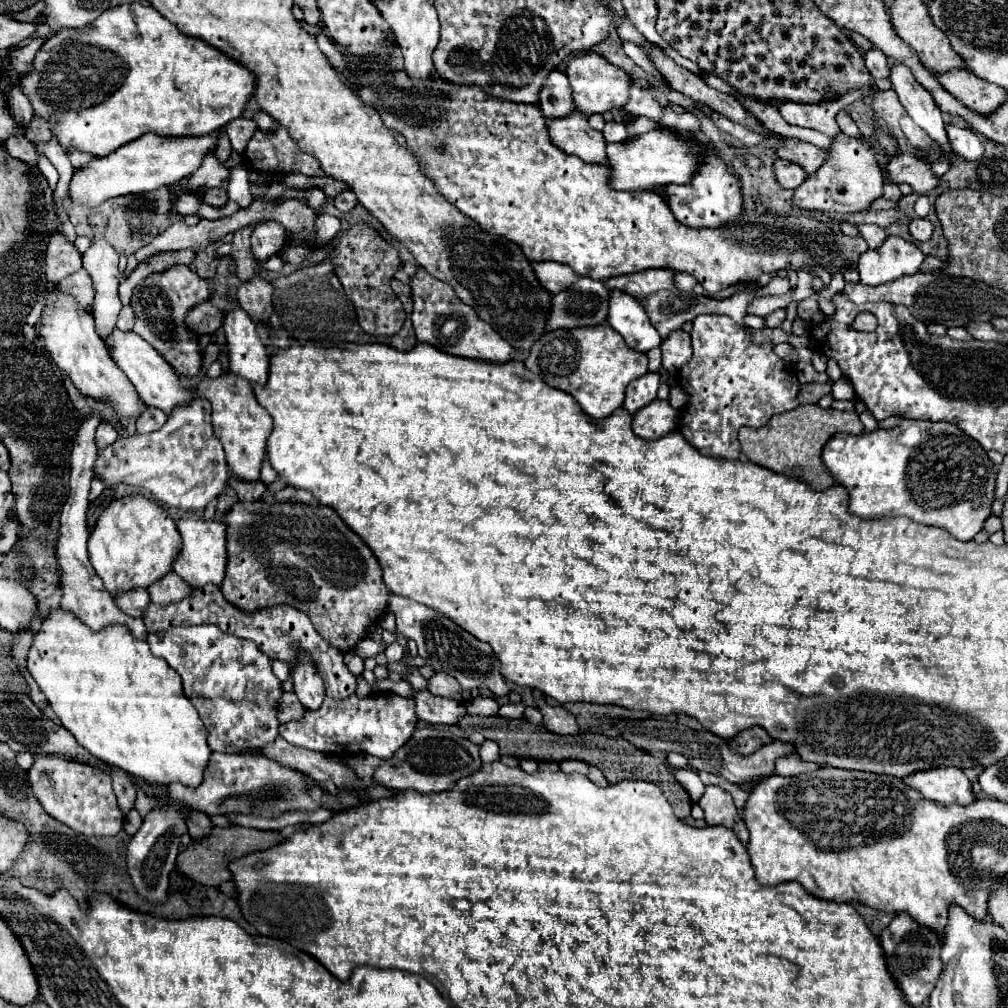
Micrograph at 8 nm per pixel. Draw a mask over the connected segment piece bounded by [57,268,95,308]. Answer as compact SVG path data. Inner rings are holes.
M85 268L77 270L75 274L67 276L65 280L61 280L57 284L57 290L63 292L63 294L71 294L73 300L87 308L93 304L93 298L95 298L95 288L93 288L93 280L89 276L89 272L85 272Z

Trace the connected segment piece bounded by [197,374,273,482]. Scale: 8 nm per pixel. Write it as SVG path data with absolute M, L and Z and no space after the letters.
M221 374L219 378L203 378L197 392L205 396L213 406L213 434L223 444L227 464L231 472L247 482L261 478L261 464L267 456L267 440L273 430L271 414L259 406L255 394L245 378L237 374Z

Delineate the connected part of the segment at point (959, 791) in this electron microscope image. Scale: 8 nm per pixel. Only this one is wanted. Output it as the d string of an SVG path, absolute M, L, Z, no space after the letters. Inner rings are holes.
M947 766L921 770L903 776L903 782L935 802L971 804L975 800L975 794L971 792L971 782L961 768Z

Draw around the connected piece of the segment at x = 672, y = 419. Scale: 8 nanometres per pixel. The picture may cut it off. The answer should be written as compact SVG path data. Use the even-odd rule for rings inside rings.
M653 400L633 416L633 432L645 440L655 440L677 428L679 412L665 400Z

